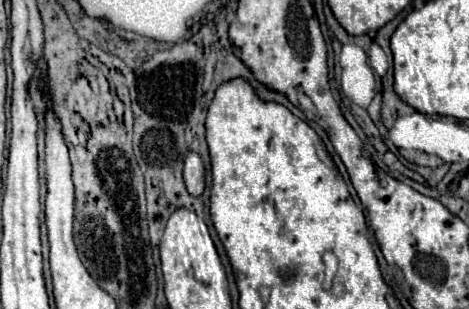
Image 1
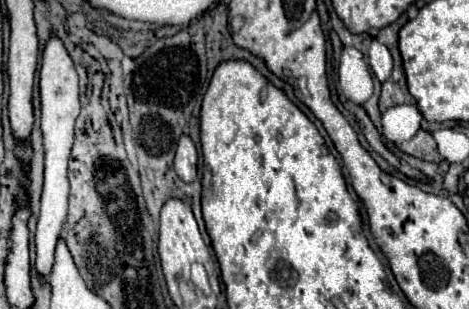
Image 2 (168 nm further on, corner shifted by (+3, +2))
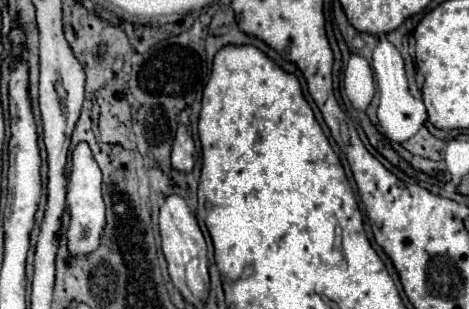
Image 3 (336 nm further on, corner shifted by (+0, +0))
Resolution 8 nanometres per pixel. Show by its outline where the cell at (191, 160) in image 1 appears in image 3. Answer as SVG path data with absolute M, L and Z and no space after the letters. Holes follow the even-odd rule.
M180 125L176 131L176 137L174 137L174 143L172 143L172 167L182 173L188 173L188 171L192 171L194 163L196 163L194 141L188 135L186 127Z

